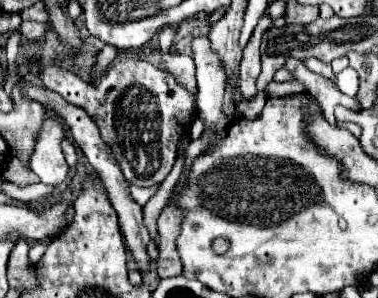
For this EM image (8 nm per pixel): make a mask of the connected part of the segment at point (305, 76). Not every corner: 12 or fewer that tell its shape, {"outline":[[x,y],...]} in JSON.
{"outline":[[298,60],[288,68],[308,94],[318,98],[326,120],[336,125],[338,104],[360,112],[356,98],[344,96],[336,84],[312,74]]}

